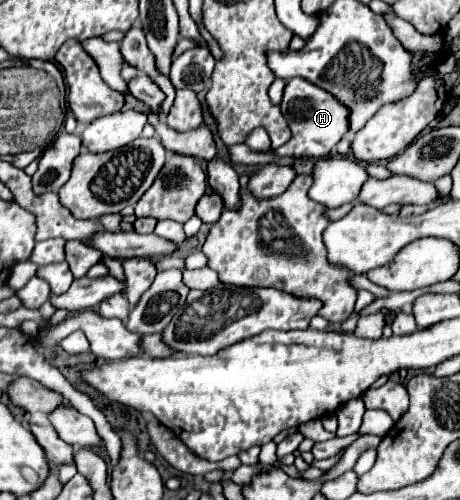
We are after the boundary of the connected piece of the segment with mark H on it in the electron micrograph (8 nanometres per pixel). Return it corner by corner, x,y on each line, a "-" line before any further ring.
294,77
284,87
282,97
282,113
290,125
292,139
284,145
286,151
278,151
280,157
306,157
306,159
322,159
330,155
332,147
342,139
348,131
348,109
340,105
330,93
308,83
306,79

